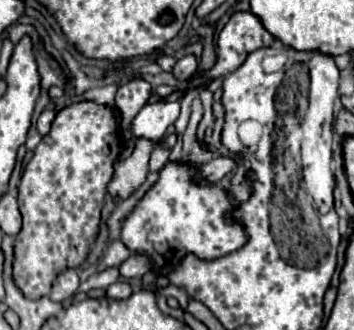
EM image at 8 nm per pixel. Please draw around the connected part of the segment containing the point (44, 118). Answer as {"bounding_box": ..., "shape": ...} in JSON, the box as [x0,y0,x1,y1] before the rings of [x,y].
{"bounding_box":[36,108,54,136],"shape":[[[46,108],[46,110],[38,116],[38,120],[36,120],[36,128],[38,128],[40,136],[44,136],[44,134],[50,130],[52,120],[54,120],[54,110],[50,110],[50,108]]]}

